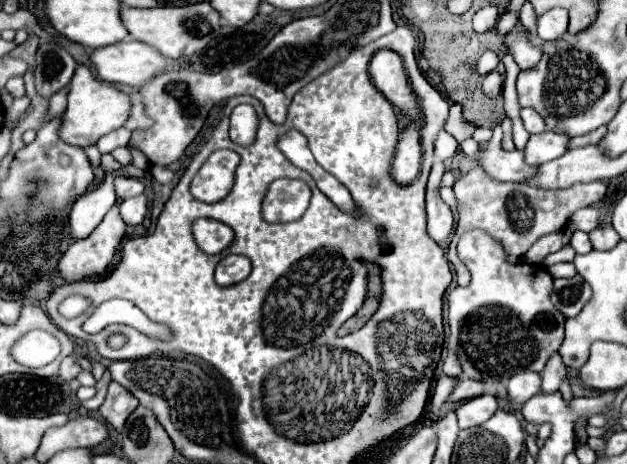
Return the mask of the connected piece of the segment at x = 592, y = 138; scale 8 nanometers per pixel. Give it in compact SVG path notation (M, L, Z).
M599 127L596 131L592 131L592 133L588 133L583 136L574 137L572 141L570 141L570 145L568 145L568 149L576 149L576 147L580 147L580 144L591 145L598 144L600 139L604 137L607 133L607 127Z

